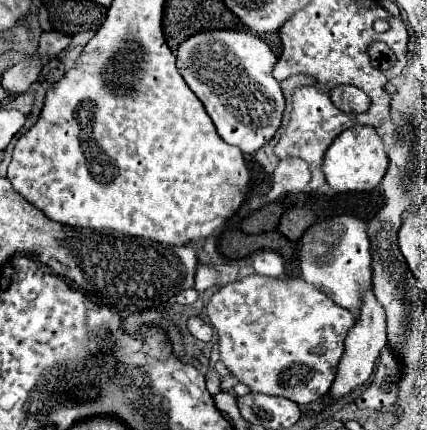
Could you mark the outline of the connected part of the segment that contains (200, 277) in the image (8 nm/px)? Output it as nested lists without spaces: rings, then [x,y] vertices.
[[[199,264],[197,272],[195,272],[195,290],[197,292],[205,292],[207,288],[217,286],[219,276],[221,274],[211,264]]]

